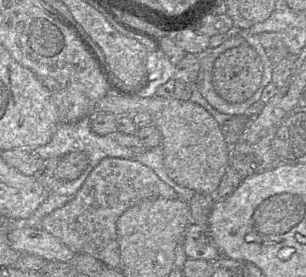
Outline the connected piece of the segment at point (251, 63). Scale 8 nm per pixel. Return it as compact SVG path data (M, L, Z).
M248 44L233 47L214 62L212 85L215 92L229 103L242 103L256 93L262 80L263 64L258 53Z

